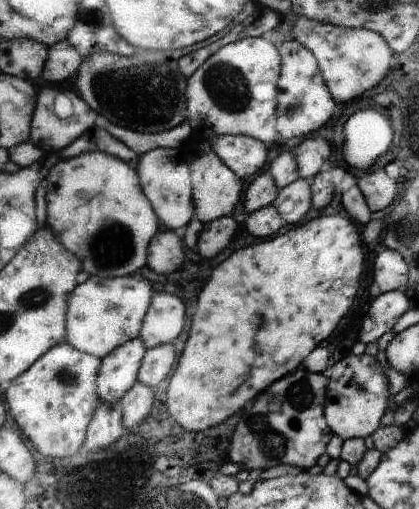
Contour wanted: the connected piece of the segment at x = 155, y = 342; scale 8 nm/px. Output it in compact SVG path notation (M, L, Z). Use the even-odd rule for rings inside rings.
M156 293L140 339L148 349L172 345L186 327L186 303L172 293Z

